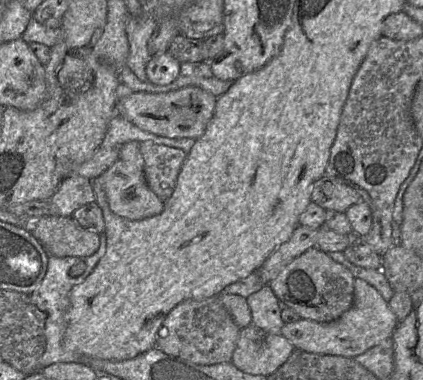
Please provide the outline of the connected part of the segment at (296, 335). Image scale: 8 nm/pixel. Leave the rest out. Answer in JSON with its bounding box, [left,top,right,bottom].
[281,279,398,358]

